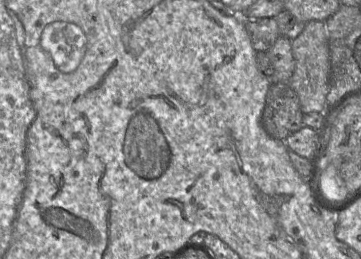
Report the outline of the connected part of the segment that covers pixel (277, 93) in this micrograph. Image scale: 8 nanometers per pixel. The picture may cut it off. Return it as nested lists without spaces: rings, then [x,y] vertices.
[[[272,82],[261,116],[261,125],[266,133],[284,141],[304,126],[303,116],[299,97],[288,82]]]

